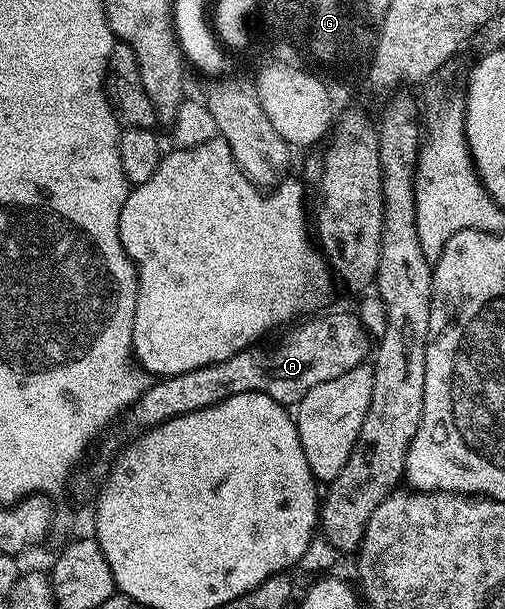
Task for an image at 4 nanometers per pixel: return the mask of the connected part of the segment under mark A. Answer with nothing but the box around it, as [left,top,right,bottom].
[125,313,369,432]

